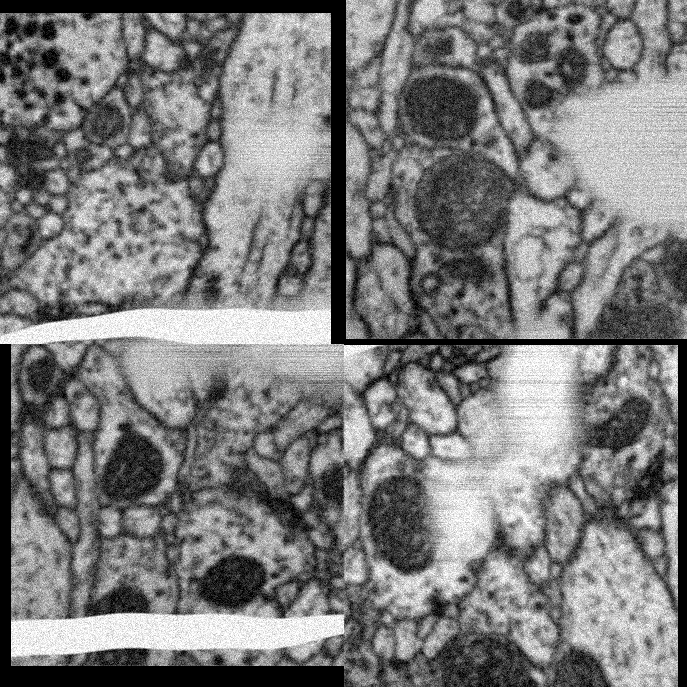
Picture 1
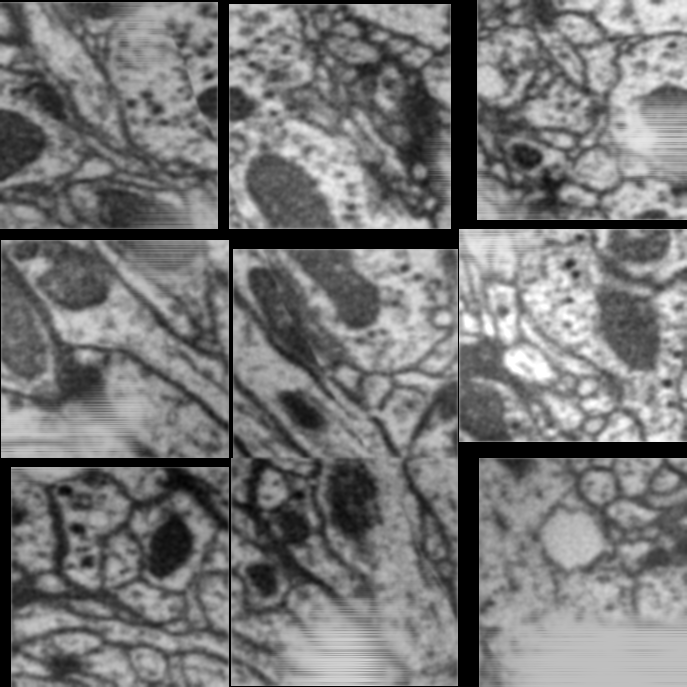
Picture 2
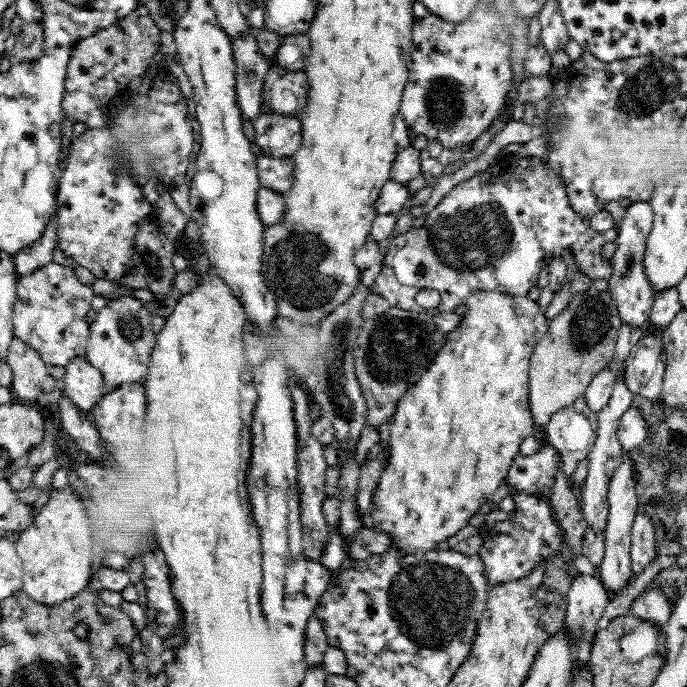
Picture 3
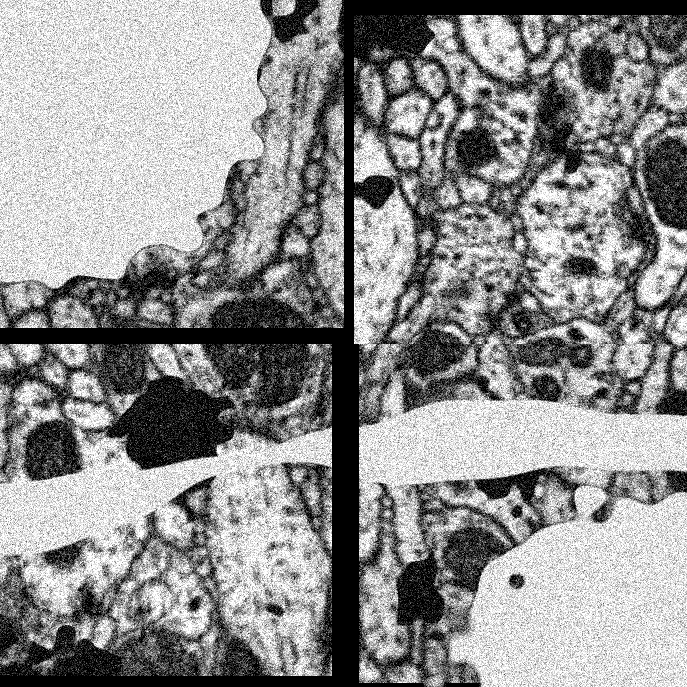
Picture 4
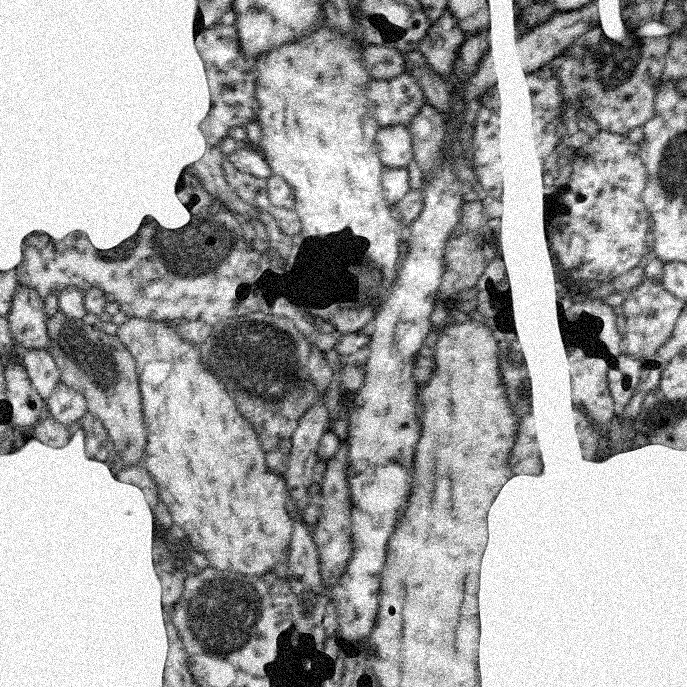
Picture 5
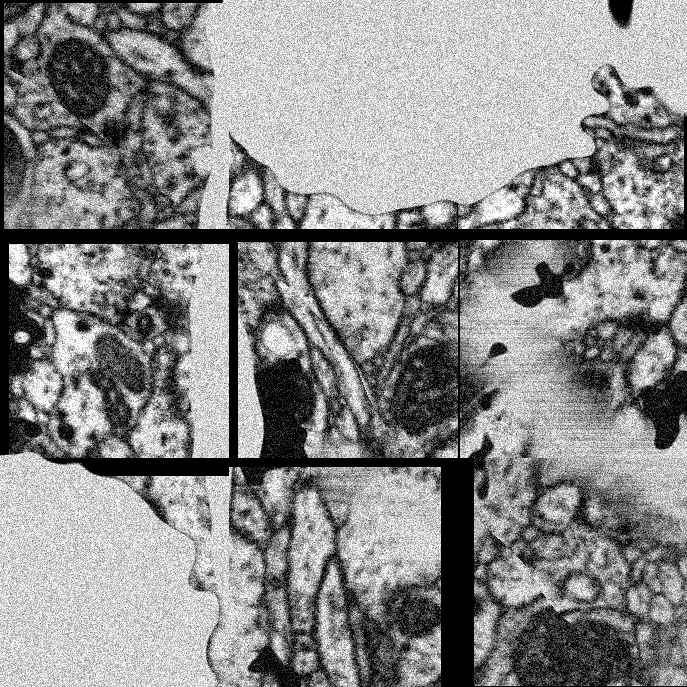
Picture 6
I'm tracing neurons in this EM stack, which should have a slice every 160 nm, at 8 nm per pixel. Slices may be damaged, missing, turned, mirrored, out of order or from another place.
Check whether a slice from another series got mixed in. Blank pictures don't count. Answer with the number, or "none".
2

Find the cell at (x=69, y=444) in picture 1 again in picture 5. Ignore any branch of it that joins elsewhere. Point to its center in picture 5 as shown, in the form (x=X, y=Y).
(x=398, y=102)

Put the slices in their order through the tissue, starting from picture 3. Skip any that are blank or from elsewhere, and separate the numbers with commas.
3, 5, 6, 4, 1

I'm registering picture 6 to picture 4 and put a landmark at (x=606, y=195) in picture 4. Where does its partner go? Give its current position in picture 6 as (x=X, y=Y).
(x=60, y=183)

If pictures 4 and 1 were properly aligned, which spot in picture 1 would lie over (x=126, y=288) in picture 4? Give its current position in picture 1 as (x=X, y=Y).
(x=116, y=343)

